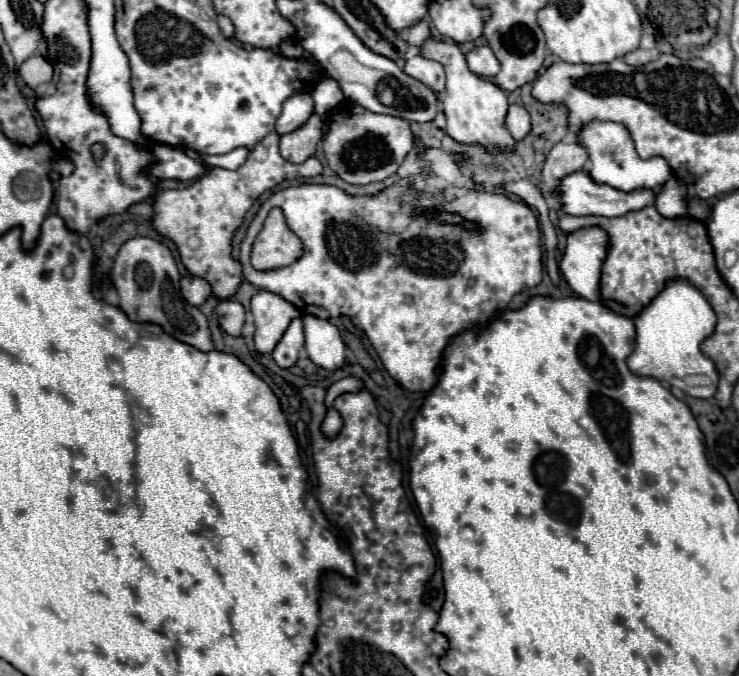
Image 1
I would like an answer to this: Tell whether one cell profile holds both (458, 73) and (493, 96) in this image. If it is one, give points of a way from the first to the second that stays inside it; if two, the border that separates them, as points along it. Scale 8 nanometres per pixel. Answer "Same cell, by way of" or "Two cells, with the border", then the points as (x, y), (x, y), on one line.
Same cell, by way of (472, 91)

